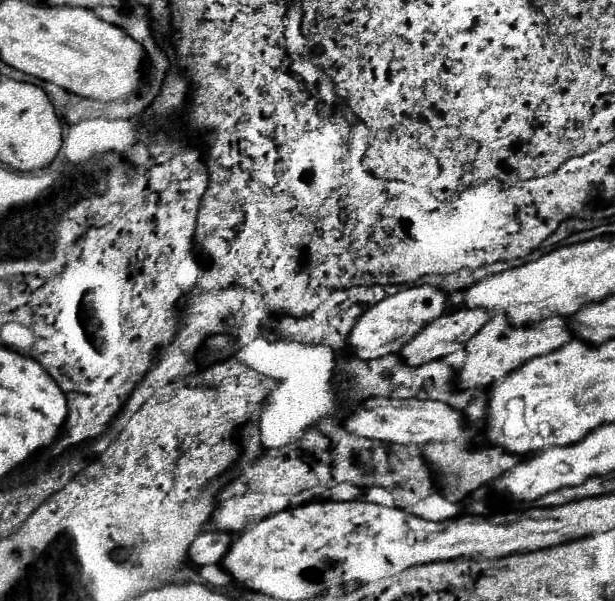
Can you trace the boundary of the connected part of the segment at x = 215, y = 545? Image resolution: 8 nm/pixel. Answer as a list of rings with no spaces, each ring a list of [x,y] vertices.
[[[203,530],[187,548],[187,560],[197,568],[207,566],[207,564],[217,564],[219,558],[223,556],[227,544],[229,544],[227,534]]]

